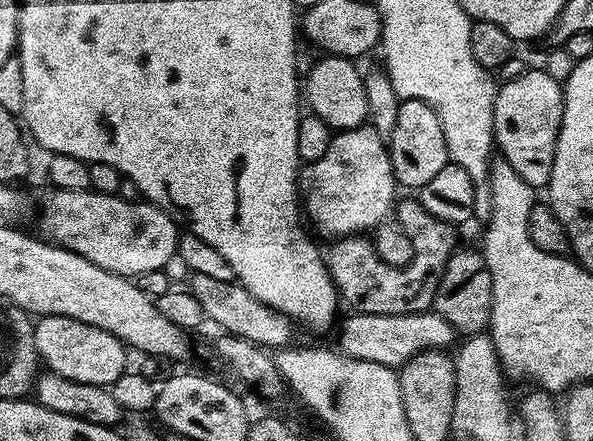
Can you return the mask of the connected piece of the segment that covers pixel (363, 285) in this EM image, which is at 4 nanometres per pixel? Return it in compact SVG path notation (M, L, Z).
M410 197L397 204L396 215L398 211L398 223L401 234L407 235L412 241L412 249L414 255L410 258L410 264L406 267L393 267L382 262L382 258L378 256L377 246L373 242L370 243L361 234L355 233L349 237L338 237L333 240L334 243L330 247L330 252L325 252L326 268L330 271L330 280L334 283L334 287L338 290L341 302L350 306L351 312L359 315L403 315L404 313L420 313L433 308L434 294L438 288L439 281L442 280L442 274L446 272L446 262L450 260L450 256L456 250L454 244L455 228L451 224L440 221L436 217L432 217L432 213L428 213L422 208L422 204L417 198Z

